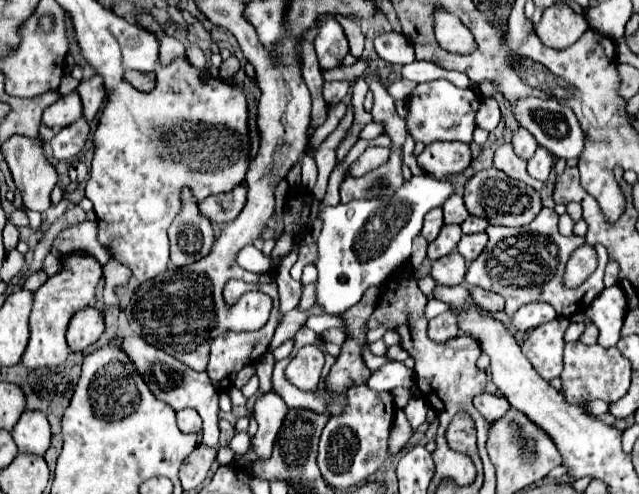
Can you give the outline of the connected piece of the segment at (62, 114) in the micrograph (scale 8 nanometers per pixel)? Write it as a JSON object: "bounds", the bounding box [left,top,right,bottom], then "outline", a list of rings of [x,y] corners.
{"bounds":[43,91,81,129],"outline":[[[73,91],[65,97],[61,97],[57,103],[53,103],[51,107],[47,107],[43,111],[43,125],[51,127],[51,129],[59,129],[59,127],[67,127],[73,121],[77,121],[81,117],[81,107],[79,107],[79,95]]]}

